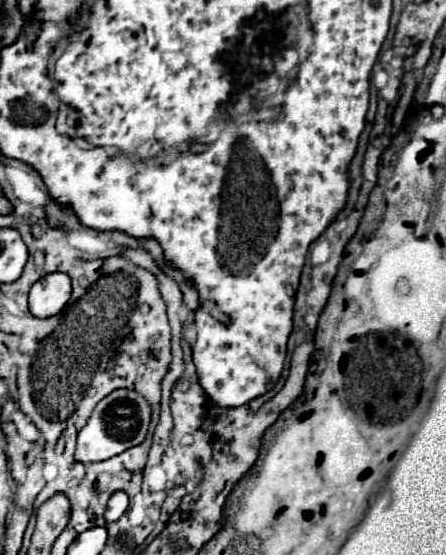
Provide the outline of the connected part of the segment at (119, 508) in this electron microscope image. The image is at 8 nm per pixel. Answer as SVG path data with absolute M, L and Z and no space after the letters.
M116 492L116 494L112 494L110 500L108 500L108 508L106 508L106 512L104 512L106 522L114 522L114 520L118 520L118 518L126 512L126 508L128 508L128 496L126 496L124 492Z

